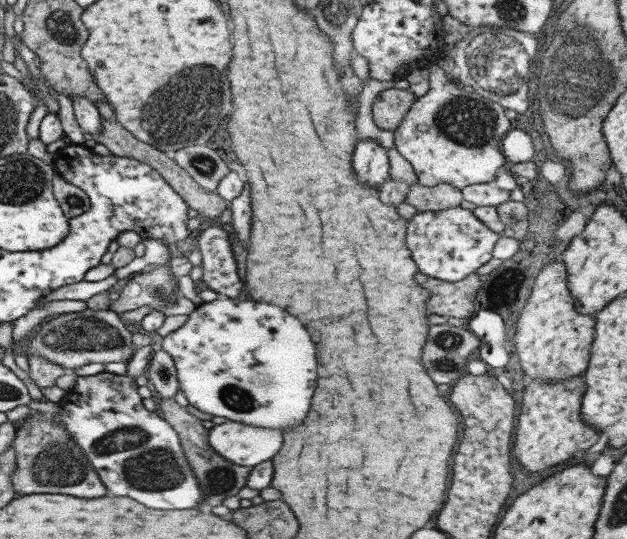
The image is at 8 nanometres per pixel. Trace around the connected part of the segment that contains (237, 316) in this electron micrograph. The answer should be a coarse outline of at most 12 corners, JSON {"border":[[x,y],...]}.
{"border":[[217,297],[156,347],[207,415],[299,425],[315,349],[283,309]]}

